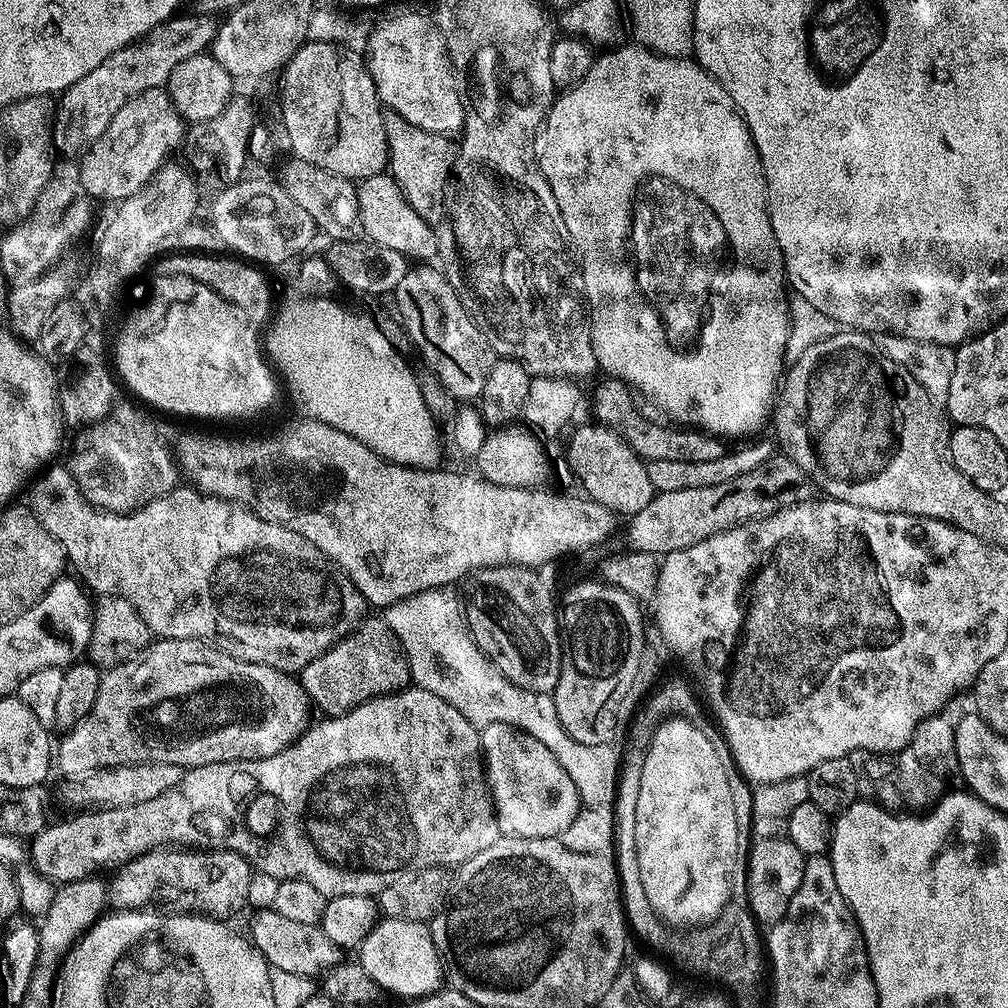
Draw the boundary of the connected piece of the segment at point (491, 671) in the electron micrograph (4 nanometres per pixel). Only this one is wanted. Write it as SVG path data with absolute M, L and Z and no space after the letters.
M430 588L425 592L419 592L410 597L406 602L408 608L408 640L403 641L404 653L408 655L408 665L412 671L412 680L415 687L430 690L430 694L438 694L442 702L450 702L462 718L475 724L477 729L485 728L491 724L509 724L542 742L554 758L558 758L558 766L570 774L570 782L580 795L580 803L585 808L606 808L616 801L616 778L620 771L620 756L612 744L599 744L598 746L586 746L570 734L562 726L558 718L556 701L551 695L539 696L537 692L522 690L514 686L514 682L508 679L492 665L485 652L474 642L472 633L468 630L465 609L462 600L452 593L452 590L443 588Z

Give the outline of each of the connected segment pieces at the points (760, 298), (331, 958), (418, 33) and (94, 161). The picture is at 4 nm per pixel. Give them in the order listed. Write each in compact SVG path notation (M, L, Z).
M635 43L627 44L605 51L608 52L605 56L597 55L586 78L553 99L552 107L547 109L544 118L544 127L536 135L536 164L558 202L565 233L570 237L575 251L576 248L580 251L578 272L582 277L582 292L590 309L592 349L596 363L599 371L604 371L611 379L624 381L639 395L641 392L654 407L661 408L669 416L669 421L677 425L698 425L699 431L715 438L755 437L755 432L763 424L769 423L774 408L778 385L786 368L789 327L784 256L780 253L770 222L768 183L762 158L754 146L748 124L734 106L730 94L701 64L692 58L659 56L649 48Z
M261 908L253 911L252 932L250 939L257 950L265 956L272 968L281 968L294 974L313 978L323 977L332 971L342 960L342 949L330 938L326 938L319 924L294 922L272 908Z
M404 12L384 20L368 36L366 63L385 109L397 112L418 130L456 134L464 127L464 107L456 88L446 42L431 15Z
M152 88L149 92L143 92L130 98L130 102L126 102L126 106L122 106L122 110L118 110L118 114L114 114L114 118L110 118L110 124L106 126L106 130L102 130L98 139L93 140L79 157L81 160L78 179L83 195L85 197L87 195L97 196L100 200L113 200L113 202L130 198L130 194L137 192L142 185L152 179L165 161L164 155L167 154L168 148L174 147L175 144L177 147L185 132L185 121L180 119L172 101L161 89Z

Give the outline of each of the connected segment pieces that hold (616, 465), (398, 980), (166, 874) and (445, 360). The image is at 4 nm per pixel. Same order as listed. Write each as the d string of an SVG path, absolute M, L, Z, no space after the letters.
M593 423L584 424L568 440L568 464L580 479L583 495L589 500L606 506L617 517L631 518L646 507L654 495L650 478L646 475L646 463L628 447L616 432Z
M381 919L374 926L374 930L370 930L370 934L361 942L358 955L360 955L358 963L385 993L393 992L394 995L406 996L405 998L424 997L439 991L446 980L442 958L434 946L432 929L424 920Z
M157 850L142 854L130 861L129 864L121 864L119 868L115 869L113 876L116 877L112 881L109 879L106 884L106 900L116 910L144 910L151 905L148 903L159 894L160 888L180 888L183 884L196 884L195 911L209 918L228 918L224 916L232 916L240 907L243 909L247 905L246 893L250 886L253 871L251 864L233 852Z
M420 262L409 267L402 282L394 291L396 308L400 311L400 320L408 331L410 339L416 343L420 356L425 360L427 371L440 379L442 386L457 401L475 401L490 367L490 349L485 333L479 324L469 316L458 294L450 286L443 271L428 262Z

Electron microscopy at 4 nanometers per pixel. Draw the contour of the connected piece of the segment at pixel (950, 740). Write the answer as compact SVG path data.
M937 714L937 715L931 716L930 718L926 718L916 728L916 732L913 734L912 740L910 741L910 743L908 743L908 745L906 745L905 748L900 749L899 752L895 753L895 755L891 757L892 764L884 764L881 766L880 777L878 777L877 780L874 781L872 784L873 790L876 791L878 795L893 796L893 798L896 799L898 803L905 804L905 806L908 807L905 809L908 809L908 810L915 809L915 808L912 808L915 806L915 804L917 804L917 806L920 807L920 808L917 808L920 810L931 809L933 805L935 805L936 801L939 800L941 796L945 795L946 789L949 787L949 785L947 786L948 779L950 779L952 775L955 777L958 772L958 769L956 766L956 747L954 746L954 734L956 733L956 726L951 719L948 721L946 717L947 715Z

